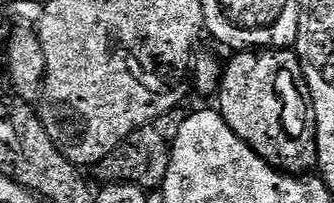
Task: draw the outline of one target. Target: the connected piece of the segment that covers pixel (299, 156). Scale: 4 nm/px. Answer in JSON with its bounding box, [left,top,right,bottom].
[216,49,318,173]

